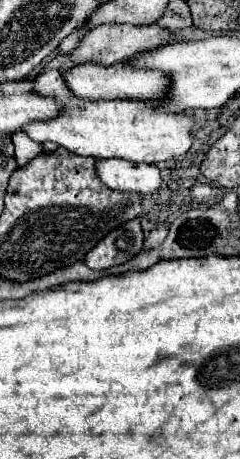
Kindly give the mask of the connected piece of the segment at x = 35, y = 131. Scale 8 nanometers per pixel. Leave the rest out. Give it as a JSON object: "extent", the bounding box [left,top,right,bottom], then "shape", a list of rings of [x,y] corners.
{"extent":[22,69,194,163],"shape":[[[46,69],[34,79],[34,93],[50,99],[58,99],[62,103],[62,111],[54,119],[42,119],[28,123],[22,127],[30,139],[38,143],[52,141],[58,147],[64,147],[76,155],[90,155],[96,159],[126,159],[126,161],[144,161],[144,163],[160,163],[172,157],[186,153],[192,145],[192,127],[194,117],[186,113],[162,113],[146,107],[142,101],[86,101],[74,99],[70,91],[66,91],[66,83],[58,69]]]}

